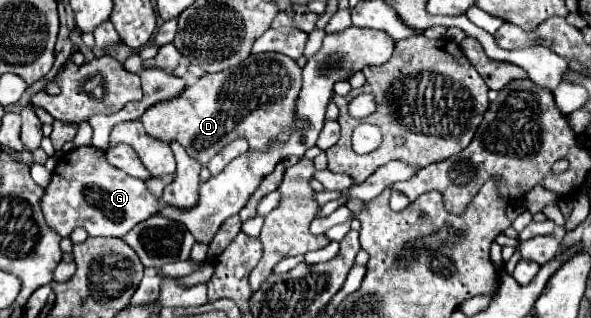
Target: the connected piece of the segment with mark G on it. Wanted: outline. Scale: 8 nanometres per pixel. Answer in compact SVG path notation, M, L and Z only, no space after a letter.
M76 147L68 153L64 153L58 159L50 185L46 187L46 191L40 199L40 207L42 207L46 223L60 237L70 237L70 233L76 227L82 227L90 237L124 237L134 225L152 217L160 209L158 203L160 203L160 199L150 195L144 181L138 181L138 179L126 175L122 169L114 169L114 165L110 165L106 161L104 151L100 151L96 147Z

